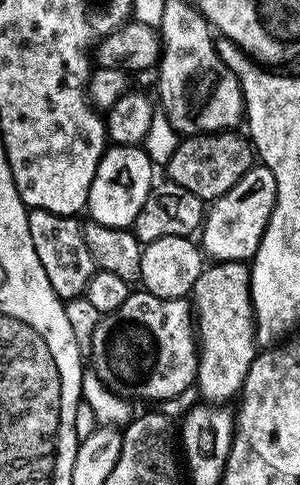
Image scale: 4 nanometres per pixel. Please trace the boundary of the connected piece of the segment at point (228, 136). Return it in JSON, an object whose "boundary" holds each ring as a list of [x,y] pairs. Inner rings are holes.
{"boundary":[[[236,130],[206,132],[202,136],[186,136],[177,143],[174,154],[170,154],[166,165],[167,179],[173,184],[190,190],[199,200],[217,200],[238,178],[242,178],[254,167],[254,149],[247,135]]]}

